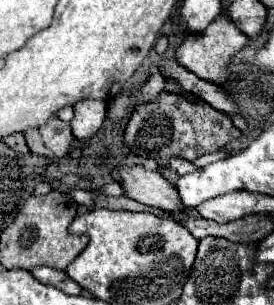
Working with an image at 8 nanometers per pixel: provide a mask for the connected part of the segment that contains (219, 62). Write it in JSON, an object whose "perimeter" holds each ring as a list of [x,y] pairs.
{"perimeter":[[[218,16],[202,34],[188,34],[184,36],[182,46],[178,46],[176,50],[176,58],[178,62],[188,68],[190,72],[194,72],[198,78],[214,82],[214,84],[226,84],[226,82],[234,82],[234,74],[228,70],[232,56],[236,56],[242,48],[246,48],[250,42],[248,36],[244,36],[244,32],[240,32],[232,20]]]}

